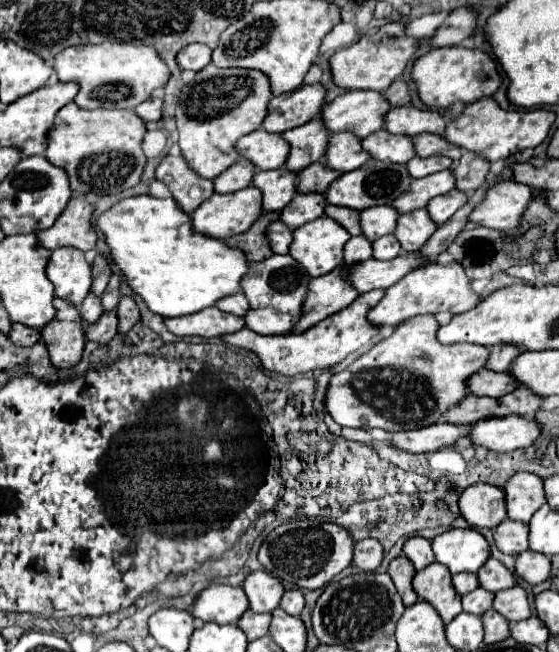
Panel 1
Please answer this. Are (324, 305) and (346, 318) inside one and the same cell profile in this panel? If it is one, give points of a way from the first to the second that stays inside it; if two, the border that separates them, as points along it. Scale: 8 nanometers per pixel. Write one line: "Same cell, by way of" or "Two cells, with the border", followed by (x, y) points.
Two cells, with the border (292, 333), (302, 333), (314, 327), (323, 319), (338, 313), (341, 309), (345, 309), (345, 307), (348, 307), (355, 301), (358, 294)

